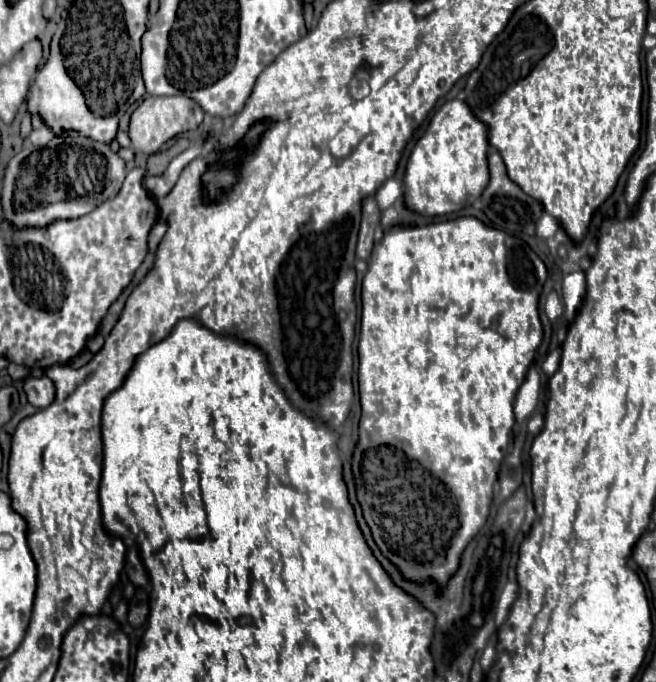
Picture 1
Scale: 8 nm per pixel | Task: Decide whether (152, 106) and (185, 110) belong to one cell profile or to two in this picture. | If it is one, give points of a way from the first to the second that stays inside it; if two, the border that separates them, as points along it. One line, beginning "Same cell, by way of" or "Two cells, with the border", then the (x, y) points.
Same cell, by way of (169, 101)

